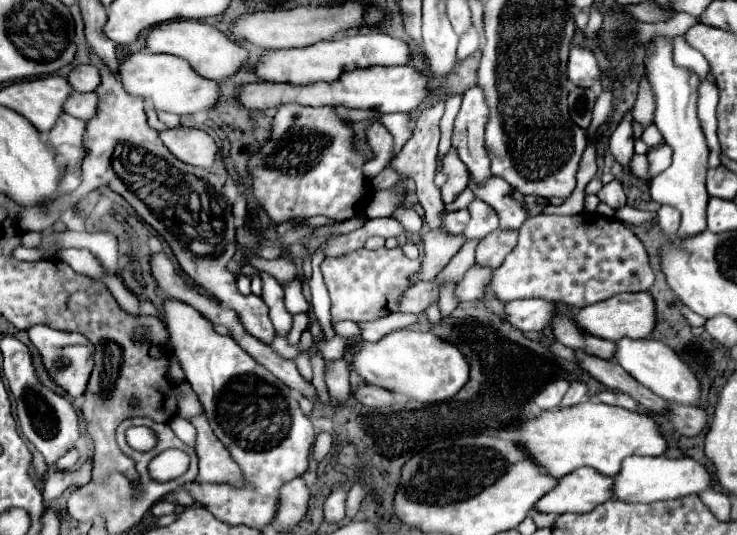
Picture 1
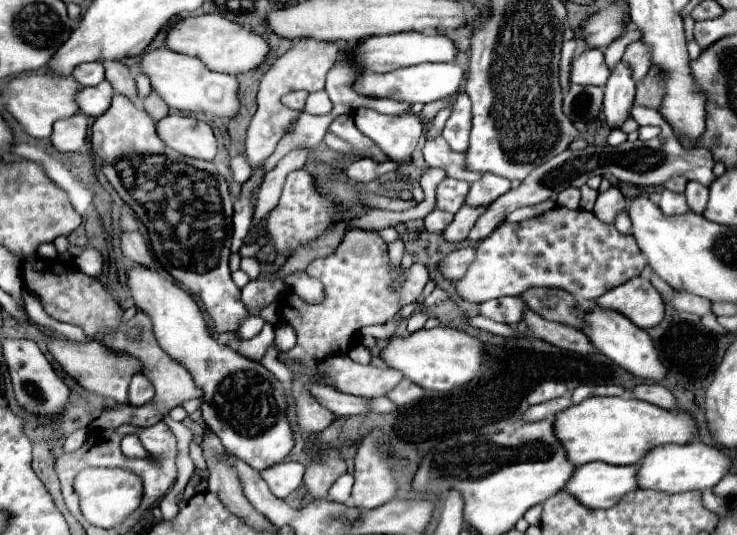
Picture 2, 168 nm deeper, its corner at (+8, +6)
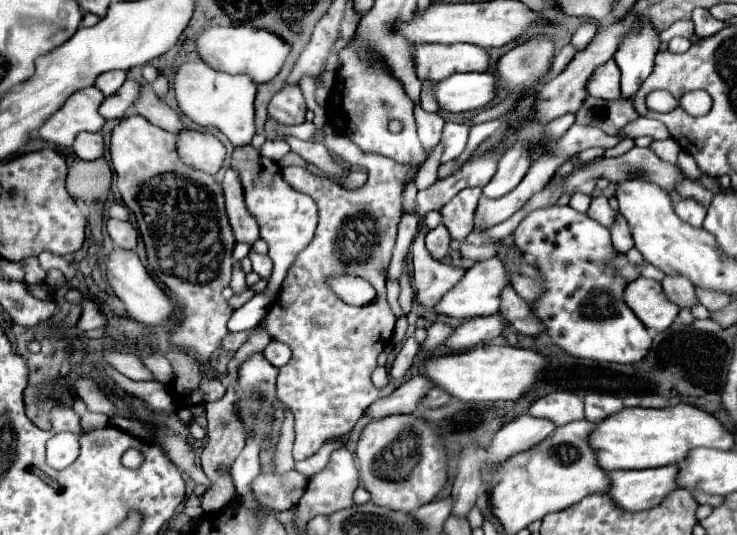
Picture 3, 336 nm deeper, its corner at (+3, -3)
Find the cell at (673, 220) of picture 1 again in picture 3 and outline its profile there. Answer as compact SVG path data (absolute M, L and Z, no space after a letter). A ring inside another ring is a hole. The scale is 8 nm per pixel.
M681 199L681 201L675 205L675 213L677 213L683 221L691 223L693 227L701 227L701 223L703 223L703 219L705 219L705 207L703 207L701 203L697 203L697 201L691 201L691 199Z

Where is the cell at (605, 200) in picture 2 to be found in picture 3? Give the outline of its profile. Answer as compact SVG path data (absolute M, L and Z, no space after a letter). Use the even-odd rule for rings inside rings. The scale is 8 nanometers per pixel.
M621 213L615 215L615 223L609 227L611 231L611 239L613 239L613 247L621 253L627 253L631 247L633 247L633 239L631 239L631 233L629 233L629 227L627 227L627 221Z

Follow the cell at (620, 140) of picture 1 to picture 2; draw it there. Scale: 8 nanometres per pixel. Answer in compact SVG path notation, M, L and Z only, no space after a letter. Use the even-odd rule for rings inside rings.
M620 60L614 66L604 88L604 114L610 126L620 126L628 118L634 102L634 86L636 82L632 80L632 68Z

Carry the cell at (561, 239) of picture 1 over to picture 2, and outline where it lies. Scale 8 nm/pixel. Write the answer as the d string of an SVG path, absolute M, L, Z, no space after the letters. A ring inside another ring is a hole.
M554 208L540 218L518 224L500 224L492 236L480 240L468 272L456 282L456 292L466 302L486 302L500 296L520 296L526 288L564 288L576 300L596 300L600 294L640 276L646 258L636 240L622 236L592 212Z

